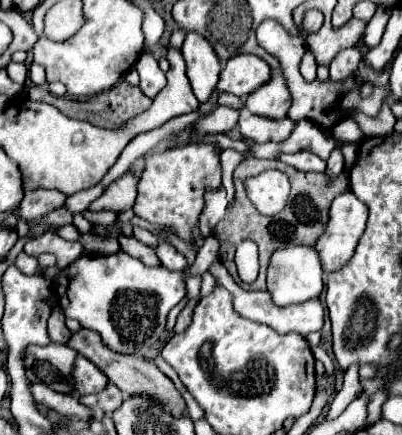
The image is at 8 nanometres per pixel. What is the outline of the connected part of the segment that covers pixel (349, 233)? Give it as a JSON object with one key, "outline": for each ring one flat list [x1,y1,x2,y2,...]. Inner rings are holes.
{"outline":[[351,190,339,194,333,200,327,230,315,244,315,250,319,252,325,274,337,272,339,268,343,268,343,264,347,264,347,260,351,260,351,254,355,254,357,242,359,242,359,238,361,238,361,234,365,230,365,222,367,222,367,206]]}

